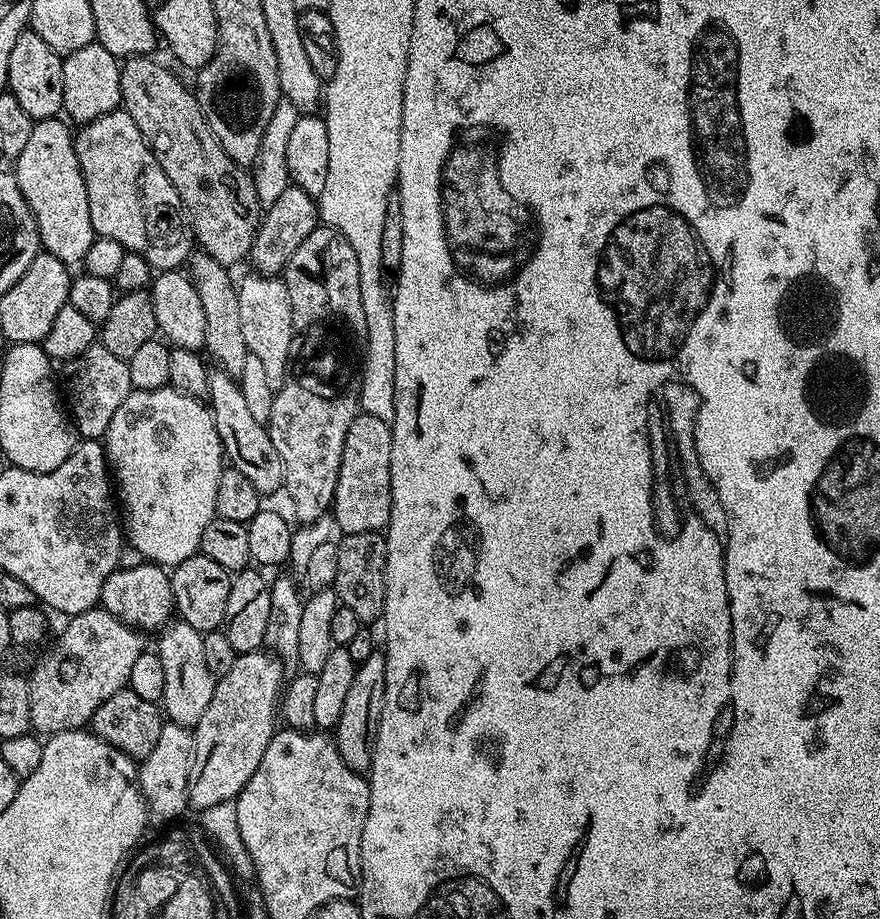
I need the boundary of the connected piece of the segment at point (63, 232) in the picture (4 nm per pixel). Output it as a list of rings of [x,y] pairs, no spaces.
[[[60,118],[35,121],[30,139],[22,154],[14,157],[14,164],[14,175],[36,219],[43,251],[54,254],[63,264],[79,265],[97,235],[90,222],[90,202],[78,166],[73,129]]]

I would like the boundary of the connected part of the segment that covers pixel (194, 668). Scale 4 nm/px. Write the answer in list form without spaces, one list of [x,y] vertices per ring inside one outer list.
[[[176,618],[159,633],[159,636],[160,641],[154,645],[154,651],[162,662],[166,681],[166,686],[162,689],[163,715],[173,724],[195,729],[202,714],[206,714],[206,706],[210,706],[210,698],[214,698],[217,682],[217,677],[212,676],[206,666],[202,647],[204,633],[194,630],[194,626],[190,626],[185,620]]]

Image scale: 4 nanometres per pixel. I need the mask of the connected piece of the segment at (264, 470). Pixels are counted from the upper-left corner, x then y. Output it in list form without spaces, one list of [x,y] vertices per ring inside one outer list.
[[[219,370],[209,371],[206,404],[212,413],[212,427],[218,430],[227,463],[241,472],[254,485],[254,490],[261,494],[279,493],[284,487],[282,458],[278,455],[274,442],[270,442],[266,425],[251,416],[239,379]]]

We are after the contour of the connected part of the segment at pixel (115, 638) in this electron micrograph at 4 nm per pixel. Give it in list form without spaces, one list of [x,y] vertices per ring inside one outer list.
[[[99,606],[91,608],[82,614],[71,617],[67,623],[68,625],[65,626],[64,633],[53,642],[52,649],[50,649],[49,652],[33,666],[32,673],[27,673],[26,676],[28,685],[30,686],[30,722],[32,723],[32,728],[35,729],[37,733],[43,734],[45,737],[53,736],[59,732],[75,732],[83,729],[85,726],[91,725],[92,715],[98,710],[98,706],[102,706],[102,702],[106,702],[106,698],[110,698],[110,694],[120,692],[128,687],[130,670],[133,668],[134,662],[138,658],[138,654],[142,654],[146,650],[146,644],[144,644],[144,640],[146,640],[145,633],[132,628],[128,624],[124,624],[118,618],[114,618],[114,614],[110,614],[105,608]]]

